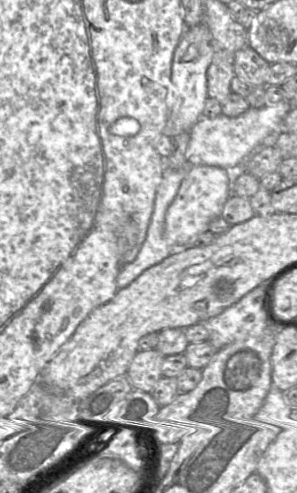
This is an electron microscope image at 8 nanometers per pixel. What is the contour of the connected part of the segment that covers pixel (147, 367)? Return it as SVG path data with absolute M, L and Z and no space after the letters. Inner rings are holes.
M156 349L138 351L126 376L135 390L151 393L163 376L165 356Z

